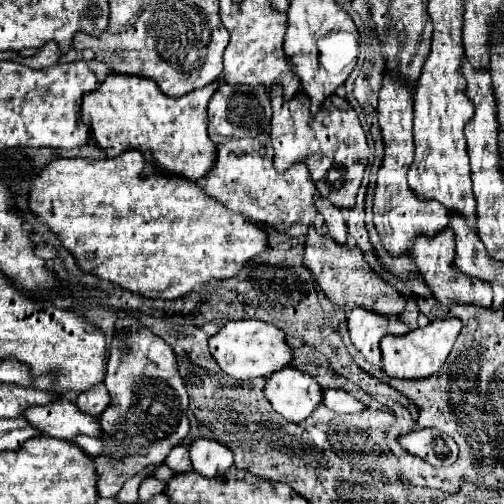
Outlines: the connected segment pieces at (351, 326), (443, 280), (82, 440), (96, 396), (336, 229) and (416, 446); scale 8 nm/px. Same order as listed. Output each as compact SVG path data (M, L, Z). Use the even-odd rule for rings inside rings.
M354 307L348 313L348 333L354 347L362 353L362 357L380 367L382 353L380 353L380 339L384 335L406 335L410 329L400 319L378 319L370 315L370 311L362 311L362 307Z
M442 231L438 239L418 239L414 241L414 261L418 267L420 277L426 281L430 287L432 297L442 303L442 305L452 305L452 303L480 303L482 307L492 305L492 291L488 283L482 283L478 279L470 279L468 275L462 275L458 267L454 265L454 233L452 231Z
M78 435L72 439L74 445L78 445L86 455L98 455L98 439L96 437L88 437L88 435Z
M100 383L98 387L94 387L92 391L88 393L82 393L78 395L78 399L74 401L76 407L82 411L82 413L88 413L92 417L96 417L98 413L102 413L106 409L106 403L108 403L108 395L106 395L106 387L104 383Z
M316 199L316 207L318 211L324 215L326 219L326 227L328 227L328 235L344 245L346 243L346 237L348 237L348 231L346 231L346 223L344 223L344 217L342 217L342 211L338 207L334 207L332 203L326 203L326 199Z
M414 429L410 433L404 433L398 437L398 443L402 445L402 449L414 457L420 457L424 461L428 461L432 465L434 459L434 437L436 433L432 429Z

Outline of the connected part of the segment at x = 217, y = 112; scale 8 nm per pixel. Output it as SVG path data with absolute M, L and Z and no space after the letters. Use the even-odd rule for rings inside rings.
M222 83L208 103L208 135L210 135L210 139L216 145L220 145L230 139L256 137L260 133L268 133L270 117L272 117L268 95L270 93L264 87L258 87L258 91L254 91L252 87L230 87L228 83Z

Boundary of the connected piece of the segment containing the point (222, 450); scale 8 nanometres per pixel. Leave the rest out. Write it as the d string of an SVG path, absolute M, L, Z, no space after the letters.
M196 439L188 447L192 469L204 477L218 477L232 467L232 451L210 439Z

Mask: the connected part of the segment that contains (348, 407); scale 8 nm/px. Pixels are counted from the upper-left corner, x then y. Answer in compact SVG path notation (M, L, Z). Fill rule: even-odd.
M322 389L322 403L336 413L358 413L366 409L364 403L356 401L350 393L342 389Z

